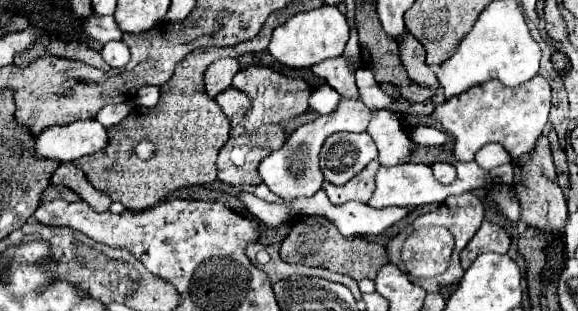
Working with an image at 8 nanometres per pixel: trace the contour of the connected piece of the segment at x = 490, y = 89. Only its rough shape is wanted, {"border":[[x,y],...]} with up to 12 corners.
{"border":[[477,84],[437,106],[455,156],[497,142],[513,158],[535,148],[551,86]]}

